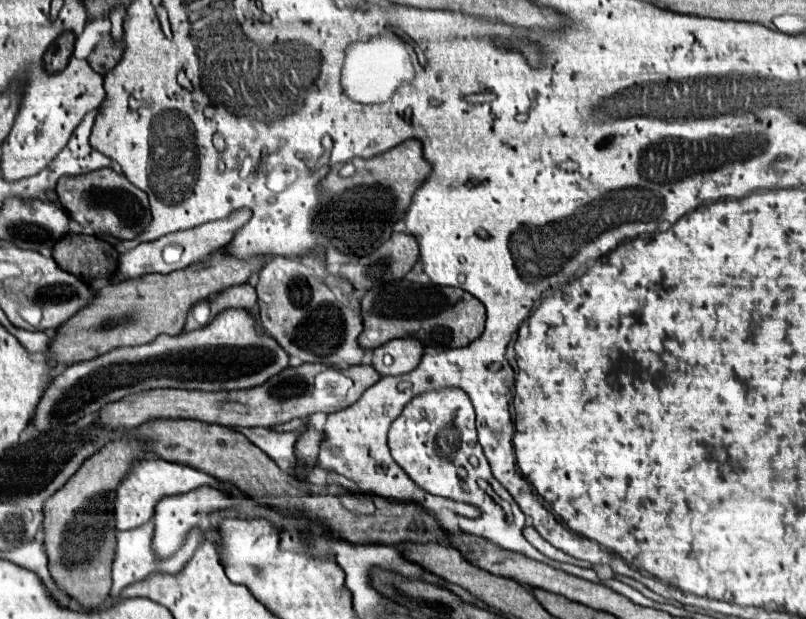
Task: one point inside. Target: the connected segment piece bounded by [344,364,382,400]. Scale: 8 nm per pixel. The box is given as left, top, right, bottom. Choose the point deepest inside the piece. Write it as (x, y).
(364, 376)

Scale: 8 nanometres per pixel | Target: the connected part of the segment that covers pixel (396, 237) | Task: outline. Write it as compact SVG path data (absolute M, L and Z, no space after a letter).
M394 232L392 238L378 248L378 254L390 260L390 270L394 278L404 278L416 264L420 256L420 248L418 248L418 240L412 234Z

